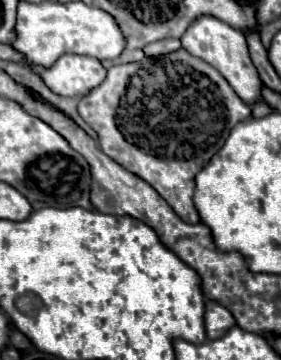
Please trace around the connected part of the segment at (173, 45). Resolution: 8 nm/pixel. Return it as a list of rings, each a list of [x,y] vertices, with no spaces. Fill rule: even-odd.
[[[158,40],[158,42],[152,42],[150,46],[144,48],[144,54],[146,56],[162,56],[162,54],[170,54],[170,52],[176,52],[180,48],[180,40]]]

